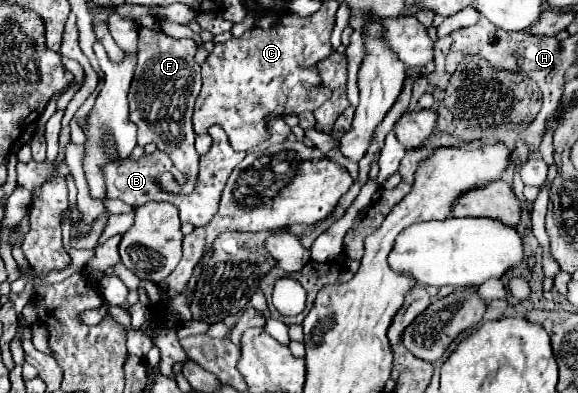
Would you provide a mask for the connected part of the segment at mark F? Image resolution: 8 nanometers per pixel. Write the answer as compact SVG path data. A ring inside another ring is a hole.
M141 27L137 71L129 89L129 117L139 127L137 143L155 143L159 151L165 151L173 165L187 177L187 191L195 189L199 173L199 153L195 151L191 123L193 103L201 91L201 67L193 59L195 51L193 39L173 39Z

